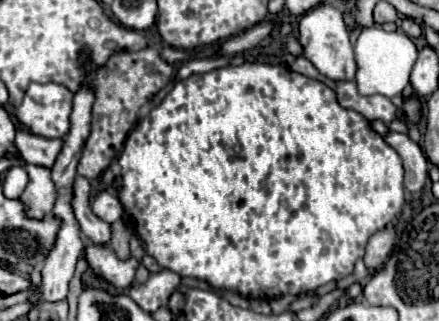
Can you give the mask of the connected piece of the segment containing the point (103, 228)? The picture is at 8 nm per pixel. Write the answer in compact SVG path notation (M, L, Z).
M76 180L74 182L74 200L72 206L74 206L74 214L76 214L76 220L80 222L80 228L82 228L82 234L96 246L108 246L110 244L110 238L112 238L112 232L110 232L110 224L100 220L90 204L88 204L88 182L86 180Z

